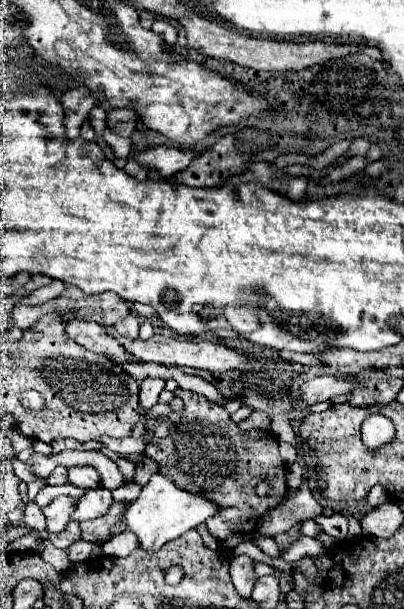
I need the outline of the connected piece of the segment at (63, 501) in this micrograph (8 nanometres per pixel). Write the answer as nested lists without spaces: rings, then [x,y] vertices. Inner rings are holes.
[[[56,497],[42,513],[46,515],[48,521],[48,531],[50,533],[58,533],[62,529],[66,529],[68,521],[72,521],[72,513],[78,507],[76,505],[78,499],[74,497]]]

